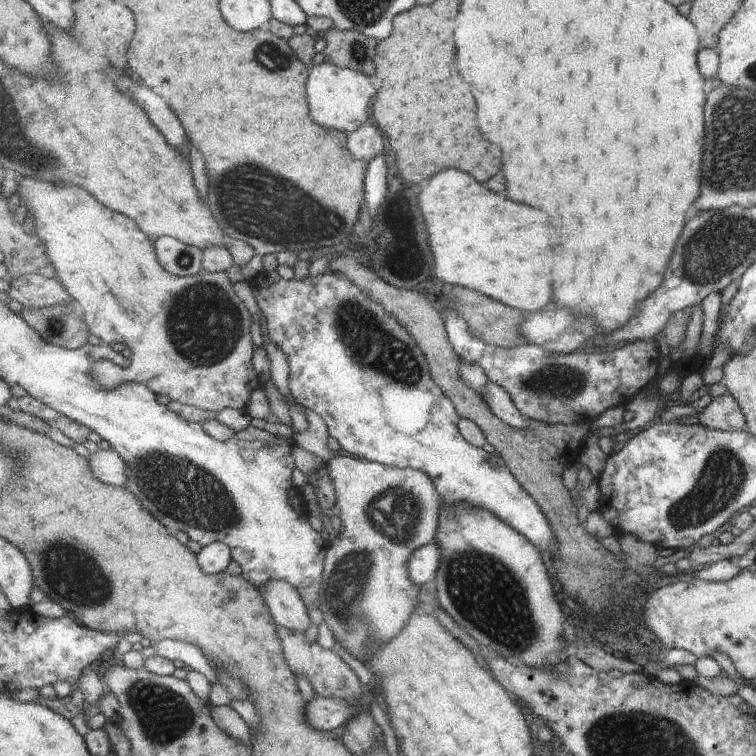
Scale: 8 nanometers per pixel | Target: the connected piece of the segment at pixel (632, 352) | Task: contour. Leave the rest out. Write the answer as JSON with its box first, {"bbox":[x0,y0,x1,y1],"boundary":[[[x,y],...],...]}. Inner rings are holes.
{"bbox":[444,308,660,425],"boundary":[[[455,308],[446,310],[444,322],[449,342],[458,356],[467,364],[481,366],[495,384],[511,395],[523,416],[545,424],[568,425],[595,420],[608,408],[625,406],[659,375],[660,354],[653,358],[655,346],[647,339],[639,342],[639,346],[627,344],[609,352],[577,348],[557,354],[535,345],[491,346],[467,328],[467,320],[459,316]]]}

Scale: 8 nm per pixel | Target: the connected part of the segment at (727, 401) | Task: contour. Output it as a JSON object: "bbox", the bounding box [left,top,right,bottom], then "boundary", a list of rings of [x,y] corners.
{"bbox":[697,395,746,432],"boundary":[[[729,395],[713,397],[698,414],[697,424],[719,432],[737,432],[746,428],[739,405]]]}

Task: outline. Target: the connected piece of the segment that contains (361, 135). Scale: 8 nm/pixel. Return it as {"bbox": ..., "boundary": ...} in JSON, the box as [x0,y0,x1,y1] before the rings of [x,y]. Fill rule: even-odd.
{"bbox":[348,122,385,164],"boundary":[[[369,122],[363,124],[359,130],[348,135],[348,147],[357,160],[365,160],[367,164],[373,158],[381,156],[385,146],[383,146],[383,136],[379,132],[379,126],[373,126]]]}

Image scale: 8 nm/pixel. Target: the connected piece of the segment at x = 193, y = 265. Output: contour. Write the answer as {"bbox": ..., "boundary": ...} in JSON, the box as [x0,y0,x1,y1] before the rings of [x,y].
{"bbox":[154,236,204,277],"boundary":[[[163,236],[154,242],[154,247],[163,268],[175,276],[190,277],[204,271],[203,253],[195,246]]]}

